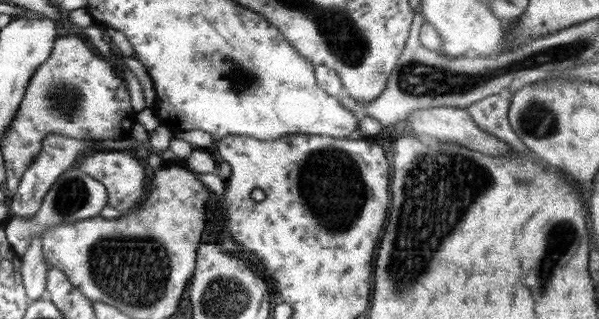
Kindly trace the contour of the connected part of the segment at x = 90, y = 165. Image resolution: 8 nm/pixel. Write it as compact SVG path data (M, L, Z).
M119 151L96 152L86 156L80 164L80 169L84 174L88 174L101 182L107 190L109 196L107 204L120 211L122 214L130 212L136 204L142 202L146 194L146 168L144 162L136 156L122 154Z

